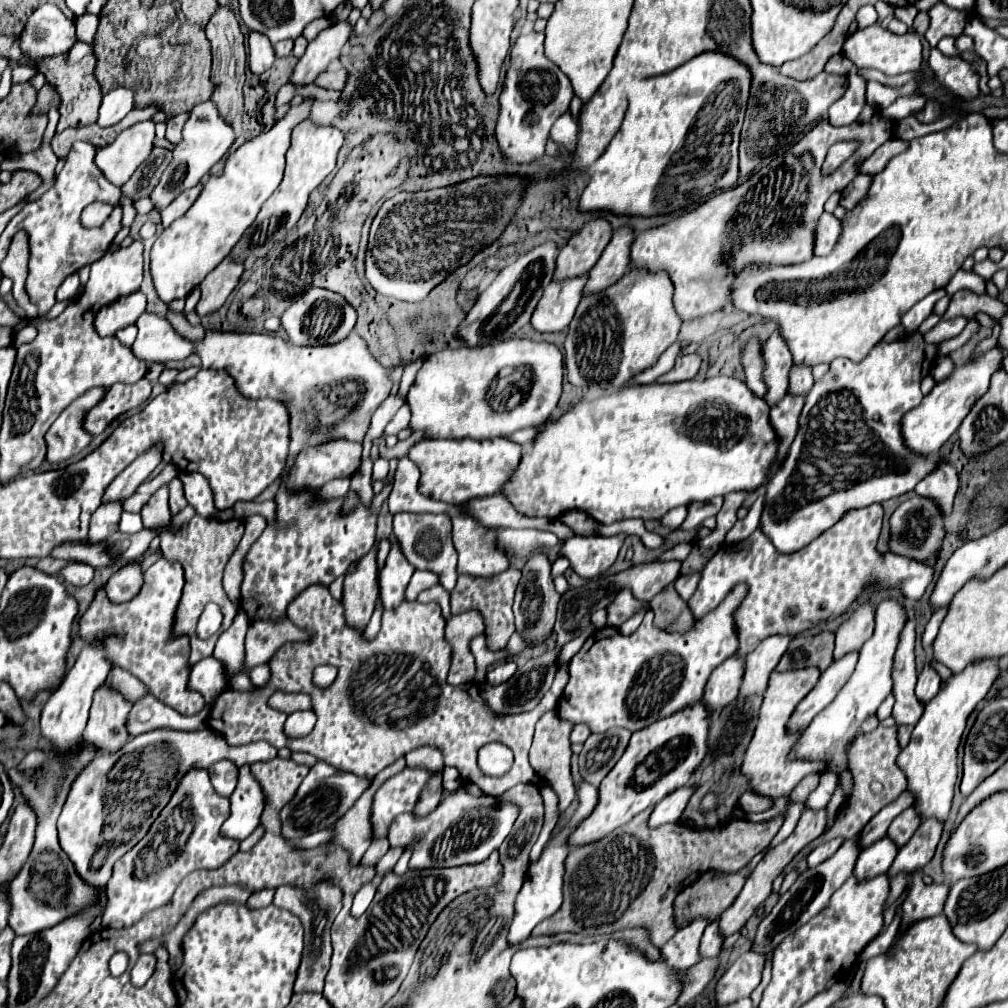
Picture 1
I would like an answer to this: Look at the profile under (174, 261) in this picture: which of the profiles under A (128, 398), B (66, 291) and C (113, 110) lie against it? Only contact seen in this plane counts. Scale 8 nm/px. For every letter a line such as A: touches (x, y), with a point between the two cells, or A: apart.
A: apart
B: apart
C: apart

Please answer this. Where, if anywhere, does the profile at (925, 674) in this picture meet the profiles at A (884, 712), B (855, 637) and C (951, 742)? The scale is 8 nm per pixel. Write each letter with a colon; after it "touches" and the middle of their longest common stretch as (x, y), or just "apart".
A: apart
B: apart
C: touches (933, 696)

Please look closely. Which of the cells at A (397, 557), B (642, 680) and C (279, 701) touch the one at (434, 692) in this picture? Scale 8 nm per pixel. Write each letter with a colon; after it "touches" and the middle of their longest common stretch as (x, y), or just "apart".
A: touches (394, 607)
B: touches (565, 686)
C: touches (291, 692)

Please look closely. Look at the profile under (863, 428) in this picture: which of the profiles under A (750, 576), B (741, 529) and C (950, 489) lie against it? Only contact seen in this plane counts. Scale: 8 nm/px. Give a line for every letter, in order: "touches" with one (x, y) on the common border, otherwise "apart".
A: touches (816, 537)
B: touches (762, 509)
C: touches (929, 474)

